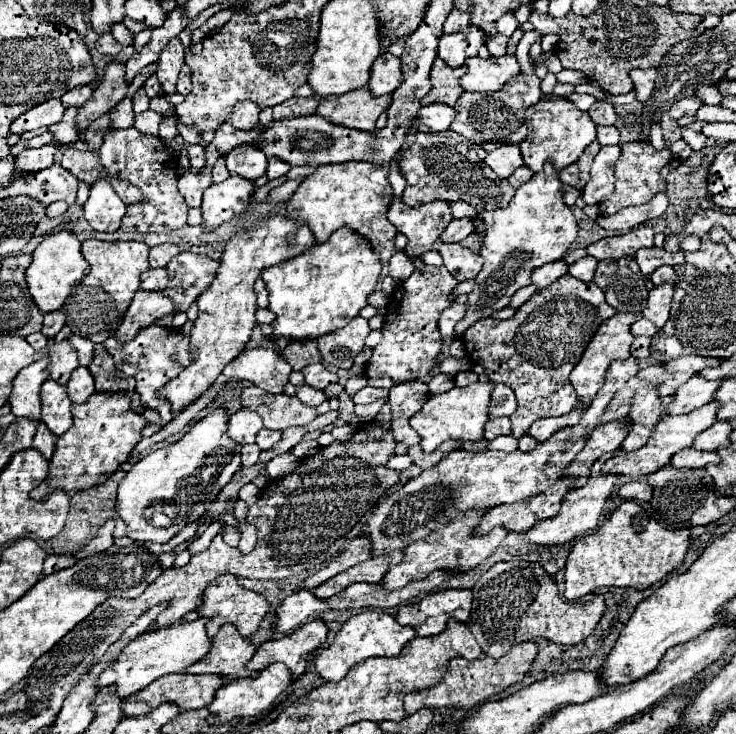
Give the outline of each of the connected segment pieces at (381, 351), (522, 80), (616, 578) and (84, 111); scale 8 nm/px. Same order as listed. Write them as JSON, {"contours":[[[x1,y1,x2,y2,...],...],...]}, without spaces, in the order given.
{"contours":[[[446,269,436,275,432,275,430,271,414,271,406,281,396,287,386,307,382,341,372,349,372,357,366,363,368,377,390,377,394,383,402,383,422,379,430,373,442,347,442,337,436,321,440,313,452,305,454,297,450,295,450,291,454,287,456,279]],[[522,73,518,77,512,77,512,81,508,81,508,85,504,85,500,91,494,91,494,93,464,91,454,105,456,117,450,125,450,129,454,133,466,137,474,145,480,145,484,151,492,151,500,145,518,145,526,137,524,111,526,111,526,107,534,105,540,99,542,99,540,79,536,75,528,77]],[[624,501,596,531,580,537,566,557,564,597,576,601,598,587,616,585,632,589,648,589,684,563,690,547,690,531,668,531,660,527,646,511,632,501]],[[110,63,104,71,104,77,98,81,92,97,84,107,78,109,76,115,76,129,78,133,88,129,90,121,110,113,110,109,120,103,126,95,126,67,122,63]]]}

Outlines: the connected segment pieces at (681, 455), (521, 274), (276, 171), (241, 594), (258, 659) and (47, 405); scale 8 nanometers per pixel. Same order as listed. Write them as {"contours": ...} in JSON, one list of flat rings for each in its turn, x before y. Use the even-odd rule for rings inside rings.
{"contours":[[[688,447,688,449,680,449,674,457,672,457,672,465,682,469,682,467,688,467,688,469,698,469,698,467,706,467,708,463,718,463,720,457,718,453,708,453,708,451,698,451,694,447]],[[544,163,544,171,532,175,528,183,518,187,506,209,482,213,486,223,484,243,480,247,484,265,476,277,474,289,468,293,468,313,464,315,464,321,456,325,456,335,452,337,462,337,462,333,476,321,508,307,512,295,520,287,530,285,530,275,534,269,542,267,544,263,558,261,568,253,578,235,578,223,570,207,564,205,560,187,562,183,558,173,552,169,552,163]],[[270,159,268,161,268,169,266,169,266,177,268,179,278,179,278,177,284,177,288,171,290,171,288,163,278,161,278,159]],[[220,575,218,579,214,579,212,585,208,585,208,589,204,591,202,603,196,611,200,613,200,617,208,619,208,637,212,639,218,633,222,623,232,623,232,625,236,625,236,629,242,637,250,637,254,631,258,631,268,609,270,609,268,601,262,595,244,589,234,575]],[[310,621,286,637,270,639,258,647,254,657,248,661,248,669,260,671,276,661,282,661,296,679,306,671,310,655,326,641,326,633,328,629,324,621]],[[48,379,40,391,42,397,42,423,52,435,62,435,72,427,72,401,68,399,66,387]]]}

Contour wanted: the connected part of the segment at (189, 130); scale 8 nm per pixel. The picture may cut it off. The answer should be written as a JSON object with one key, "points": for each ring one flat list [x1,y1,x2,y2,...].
{"points":[[178,121,178,135,184,139,184,145,202,145,204,149,208,147,204,141,202,141,202,135,196,131,196,127,188,127,184,125,182,121]]}

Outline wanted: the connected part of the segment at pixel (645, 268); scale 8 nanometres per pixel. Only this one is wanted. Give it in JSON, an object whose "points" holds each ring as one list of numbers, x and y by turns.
{"points":[[648,247,648,249,638,249,638,253,634,255,638,261,640,271,648,277,652,271,656,271,660,265,678,265,684,261,684,255,678,253,668,253,660,247]]}

